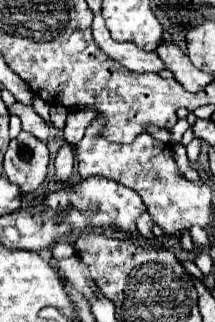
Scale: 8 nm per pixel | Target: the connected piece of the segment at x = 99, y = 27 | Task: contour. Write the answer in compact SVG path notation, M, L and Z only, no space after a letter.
M102 16L94 18L92 32L94 32L94 40L96 40L98 48L106 56L110 56L112 60L120 62L124 68L128 68L132 72L160 72L164 68L162 60L158 58L156 52L142 50L140 46L134 46L132 42L116 42L116 40L112 40Z

